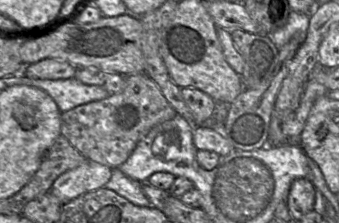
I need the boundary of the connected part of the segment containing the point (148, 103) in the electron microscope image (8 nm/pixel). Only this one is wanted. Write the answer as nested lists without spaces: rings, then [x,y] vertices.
[[[145,72],[126,76],[125,88],[99,101],[77,106],[61,114],[61,136],[86,159],[118,168],[137,143],[156,125],[173,119],[177,112],[158,85]]]

